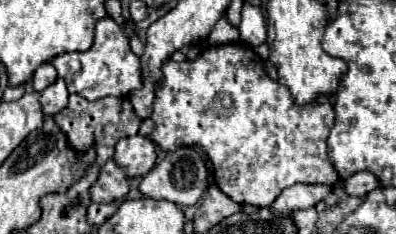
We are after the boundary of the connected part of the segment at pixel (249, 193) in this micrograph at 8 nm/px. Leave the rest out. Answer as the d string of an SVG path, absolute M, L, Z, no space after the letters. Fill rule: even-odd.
M236 42L236 44L224 44L224 46L216 46L216 48L206 48L202 52L202 56L198 60L188 60L188 62L166 62L162 66L162 72L164 72L164 82L162 86L158 88L156 92L156 102L154 102L154 112L152 112L152 120L154 120L154 130L150 132L150 140L156 142L160 146L160 150L164 152L174 152L176 148L180 146L202 146L204 152L208 154L212 166L214 166L214 178L216 178L216 186L226 194L230 196L232 200L236 200L238 204L254 204L254 206L260 206L260 208L266 208L270 206L284 188L296 184L296 182L302 182L302 184L326 184L326 186L334 186L338 182L338 174L334 170L334 166L330 164L328 160L328 154L326 154L326 140L328 140L328 134L330 134L330 128L334 124L334 108L330 104L328 98L320 98L312 104L306 104L306 106L296 106L292 96L288 94L288 88L282 86L280 82L276 80L270 80L264 72L264 64L262 60L258 58L258 54L244 42Z

